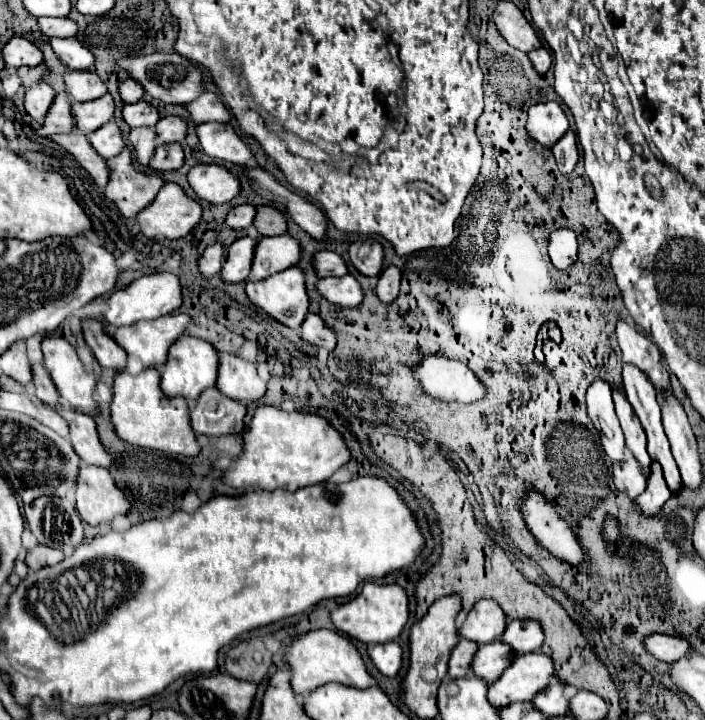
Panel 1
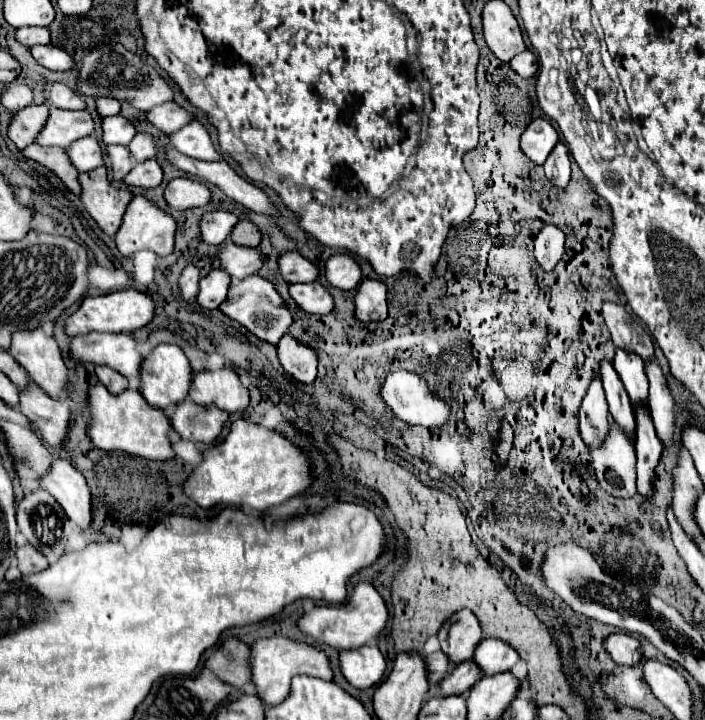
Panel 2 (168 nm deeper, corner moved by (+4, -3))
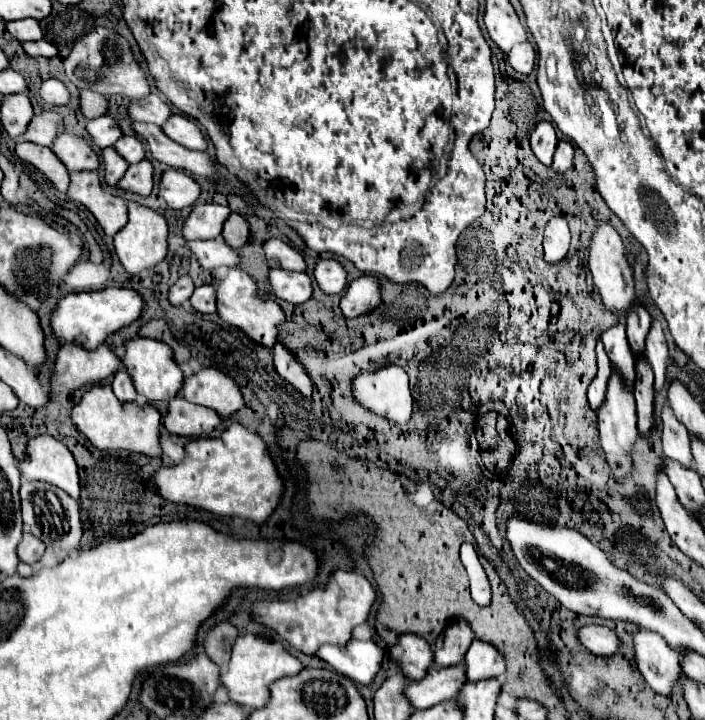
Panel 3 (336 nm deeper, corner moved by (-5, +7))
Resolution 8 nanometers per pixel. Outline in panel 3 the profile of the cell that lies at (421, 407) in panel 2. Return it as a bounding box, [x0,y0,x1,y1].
[353,366,413,424]

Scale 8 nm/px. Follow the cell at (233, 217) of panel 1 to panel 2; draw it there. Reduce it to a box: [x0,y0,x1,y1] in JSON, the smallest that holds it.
[200,212,238,246]

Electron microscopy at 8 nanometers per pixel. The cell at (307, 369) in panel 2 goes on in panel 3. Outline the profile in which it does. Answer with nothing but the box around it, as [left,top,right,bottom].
[273,342,313,396]

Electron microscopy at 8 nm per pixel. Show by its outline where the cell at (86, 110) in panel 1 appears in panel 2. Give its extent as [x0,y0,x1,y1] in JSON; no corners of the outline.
[36,106,94,148]

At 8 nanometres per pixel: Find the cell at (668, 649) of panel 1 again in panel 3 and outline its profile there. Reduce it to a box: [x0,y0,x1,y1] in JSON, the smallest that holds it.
[579,624,619,656]

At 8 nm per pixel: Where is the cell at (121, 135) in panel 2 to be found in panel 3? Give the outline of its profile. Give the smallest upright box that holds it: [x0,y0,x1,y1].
[87,114,123,148]

